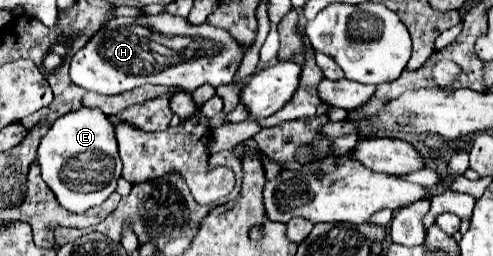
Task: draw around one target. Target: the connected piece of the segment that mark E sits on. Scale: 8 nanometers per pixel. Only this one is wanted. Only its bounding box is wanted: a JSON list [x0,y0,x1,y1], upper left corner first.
[36,107,122,213]

